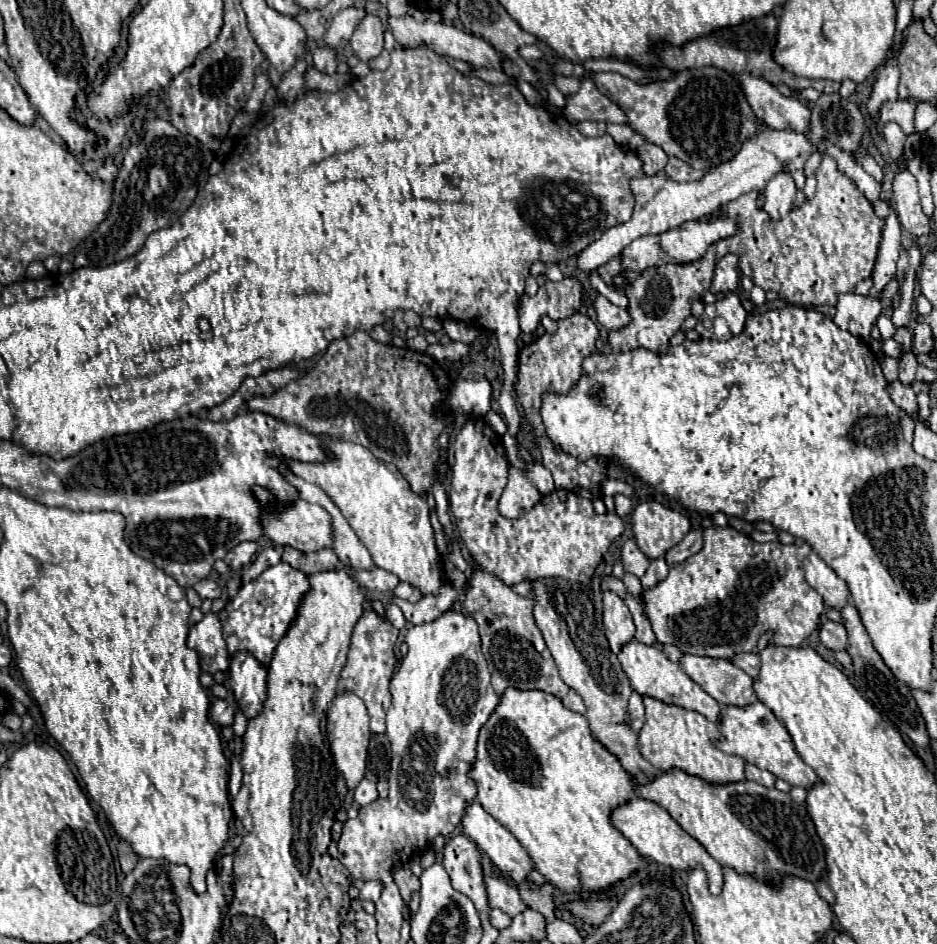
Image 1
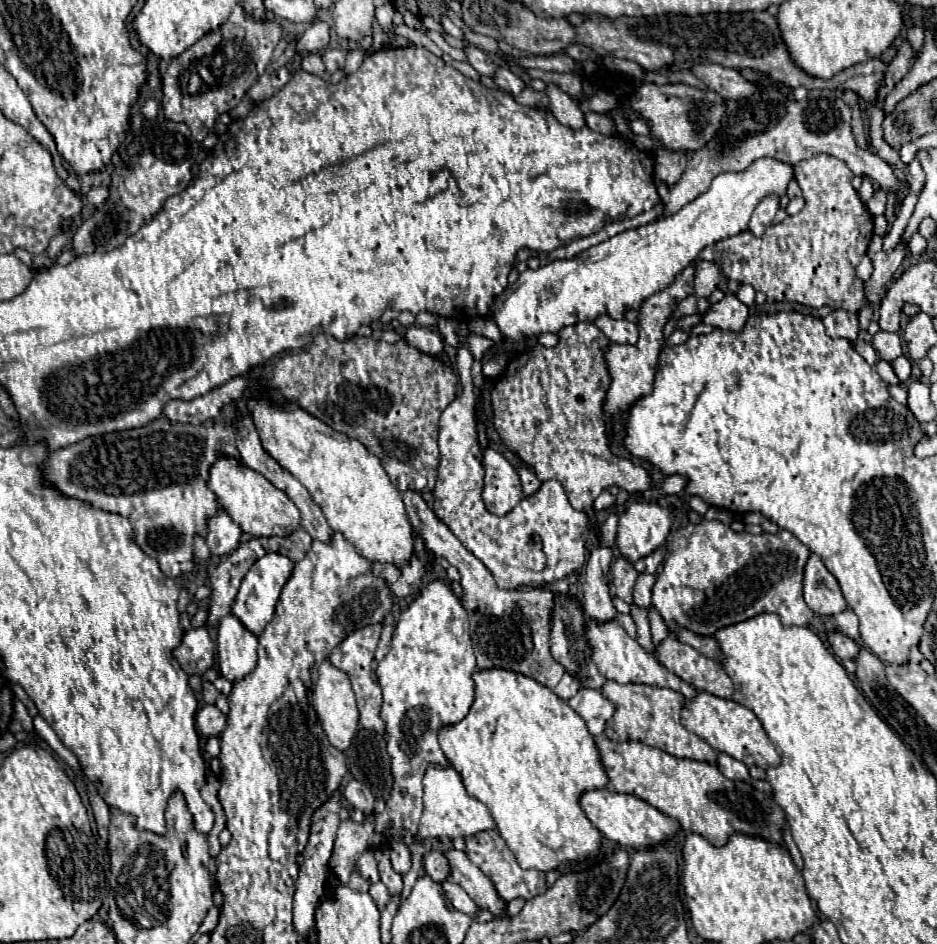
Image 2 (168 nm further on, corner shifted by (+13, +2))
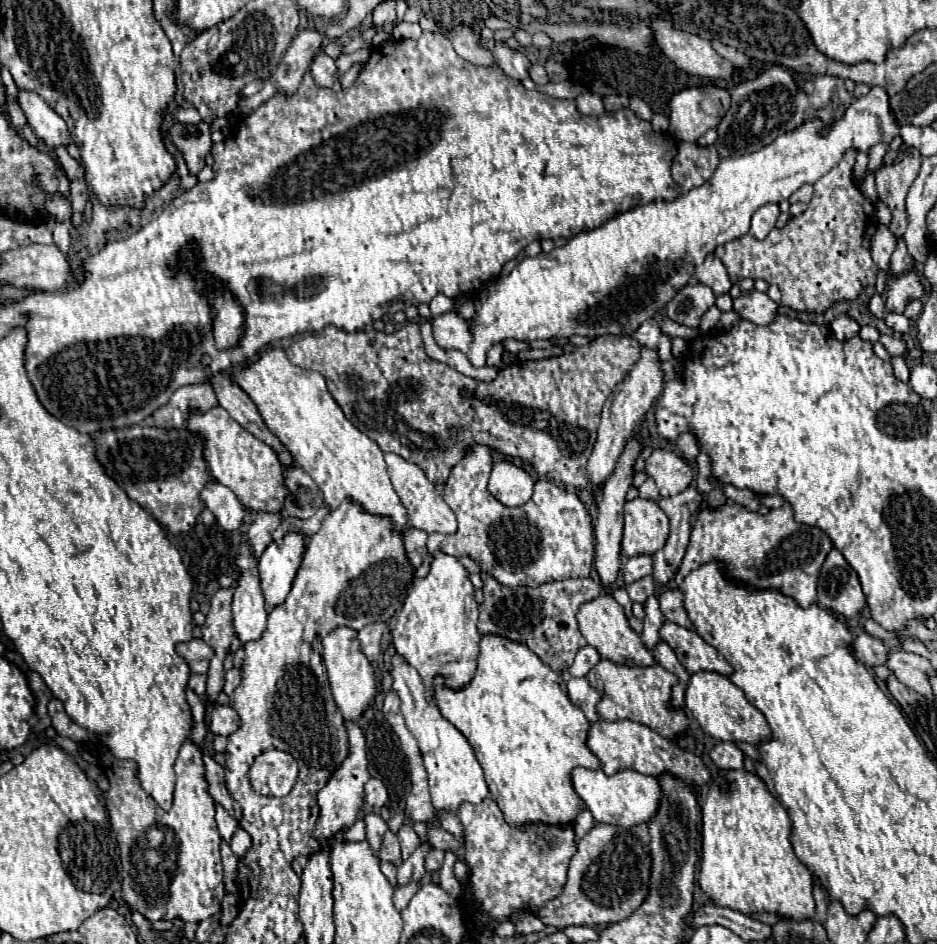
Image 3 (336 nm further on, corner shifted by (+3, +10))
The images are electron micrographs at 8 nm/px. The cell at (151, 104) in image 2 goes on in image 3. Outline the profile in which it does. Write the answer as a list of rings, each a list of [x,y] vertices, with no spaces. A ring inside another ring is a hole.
[[[178,107],[174,112],[174,118],[181,123],[191,125],[197,125],[201,121],[201,117],[194,107]]]

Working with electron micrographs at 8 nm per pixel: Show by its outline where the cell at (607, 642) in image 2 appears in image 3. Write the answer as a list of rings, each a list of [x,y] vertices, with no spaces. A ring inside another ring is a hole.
[[[602,593],[596,599],[582,603],[576,613],[576,621],[586,643],[596,647],[602,659],[610,659],[614,663],[626,663],[626,665],[654,665],[656,663],[652,653],[648,653],[648,649],[640,645],[640,637],[630,629],[624,609],[614,601],[610,593]]]

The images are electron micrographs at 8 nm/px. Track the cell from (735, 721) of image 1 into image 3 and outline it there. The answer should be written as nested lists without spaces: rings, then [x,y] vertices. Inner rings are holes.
[[[714,671],[694,673],[688,681],[684,699],[686,699],[686,709],[692,713],[694,721],[698,723],[700,719],[700,727],[718,741],[744,741],[758,745],[760,741],[770,737],[770,729],[764,715],[746,699],[740,687],[736,687],[728,677],[720,673]]]

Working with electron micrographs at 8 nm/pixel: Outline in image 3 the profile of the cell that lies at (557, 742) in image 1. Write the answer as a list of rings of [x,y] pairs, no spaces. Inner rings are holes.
[[[482,635],[480,637],[480,655],[478,655],[478,667],[476,673],[472,677],[472,681],[462,687],[462,689],[450,689],[444,685],[444,677],[436,675],[434,677],[434,699],[438,709],[442,711],[442,715],[468,739],[468,743],[472,745],[476,759],[480,763],[480,767],[484,769],[484,777],[490,789],[490,795],[494,797],[494,801],[498,803],[500,811],[504,813],[504,819],[510,825],[520,825],[520,823],[530,823],[530,821],[544,821],[544,823],[572,823],[576,819],[576,813],[580,813],[580,809],[584,807],[582,801],[576,797],[576,791],[572,789],[572,781],[570,781],[570,773],[574,767],[586,767],[586,769],[598,769],[598,759],[596,755],[586,747],[586,735],[588,735],[588,719],[584,717],[584,713],[580,713],[580,709],[576,709],[570,701],[568,701],[568,693],[564,693],[564,681],[558,673],[554,673],[546,663],[542,663],[542,659],[530,651],[524,643],[518,641],[510,641],[502,635]]]

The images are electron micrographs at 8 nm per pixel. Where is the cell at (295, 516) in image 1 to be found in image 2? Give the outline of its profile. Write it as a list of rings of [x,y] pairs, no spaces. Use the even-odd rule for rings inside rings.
[[[220,457],[212,469],[208,487],[218,495],[220,505],[252,537],[288,537],[300,527],[300,511],[294,501],[276,489],[264,475],[240,465],[236,459]]]

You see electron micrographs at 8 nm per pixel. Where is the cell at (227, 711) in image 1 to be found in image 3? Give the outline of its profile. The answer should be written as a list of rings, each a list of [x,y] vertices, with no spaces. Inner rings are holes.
[[[214,707],[212,715],[210,715],[210,731],[214,735],[222,735],[228,737],[232,735],[236,729],[240,727],[240,717],[232,707]]]

